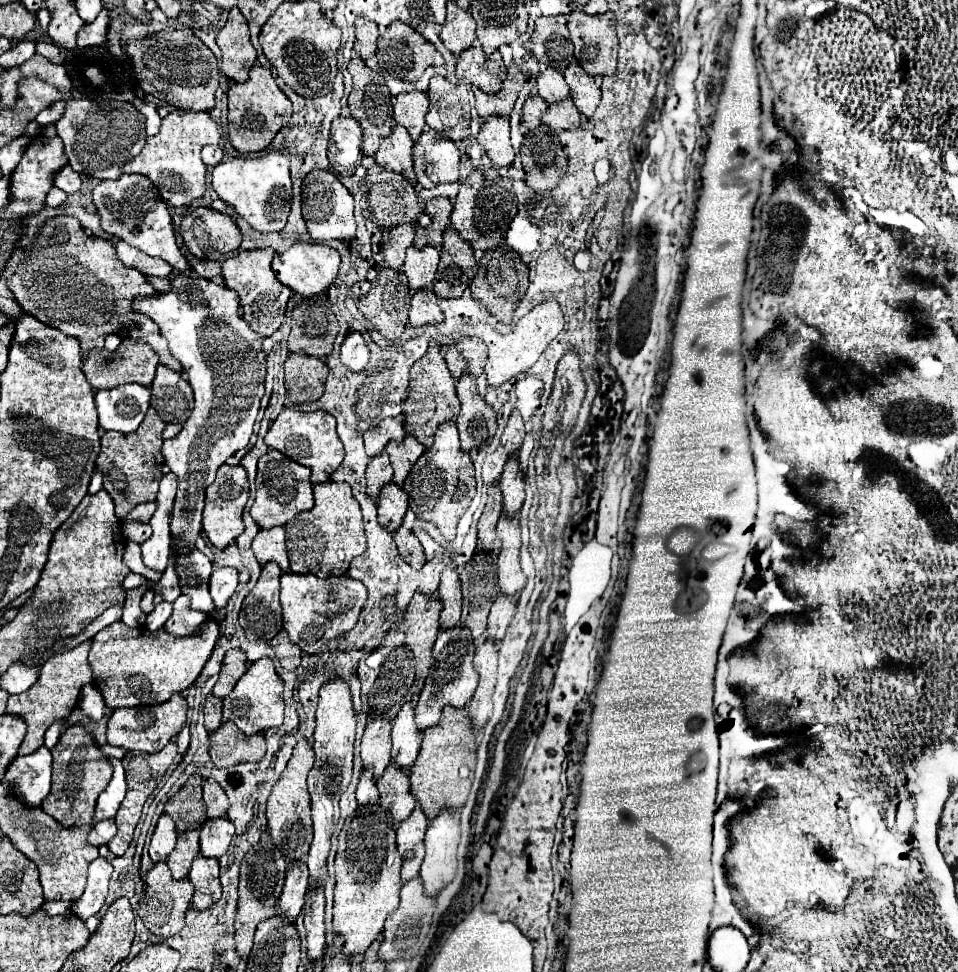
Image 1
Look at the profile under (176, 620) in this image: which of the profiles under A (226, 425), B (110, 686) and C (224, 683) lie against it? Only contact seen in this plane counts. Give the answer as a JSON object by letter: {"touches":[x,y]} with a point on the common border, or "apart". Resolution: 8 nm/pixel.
{"A":{"touches":[192,608]},"B":{"touches":[188,634]},"C":"apart"}

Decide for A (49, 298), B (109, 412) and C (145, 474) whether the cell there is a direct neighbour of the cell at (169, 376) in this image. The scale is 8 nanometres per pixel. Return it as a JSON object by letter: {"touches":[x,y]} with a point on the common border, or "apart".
{"A":{"touches":[172,369]},"B":{"touches":[150,396]},"C":{"touches":[158,414]}}

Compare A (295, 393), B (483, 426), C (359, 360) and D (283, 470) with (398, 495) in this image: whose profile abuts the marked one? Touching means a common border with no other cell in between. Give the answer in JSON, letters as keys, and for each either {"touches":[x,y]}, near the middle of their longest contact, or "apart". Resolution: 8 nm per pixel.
{"A":"apart","B":"apart","C":"apart","D":"apart"}

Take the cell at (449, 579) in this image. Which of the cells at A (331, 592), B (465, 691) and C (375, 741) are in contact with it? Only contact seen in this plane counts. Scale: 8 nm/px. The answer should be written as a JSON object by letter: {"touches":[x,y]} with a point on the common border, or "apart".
{"A":"apart","B":{"touches":[448,628]},"C":"apart"}

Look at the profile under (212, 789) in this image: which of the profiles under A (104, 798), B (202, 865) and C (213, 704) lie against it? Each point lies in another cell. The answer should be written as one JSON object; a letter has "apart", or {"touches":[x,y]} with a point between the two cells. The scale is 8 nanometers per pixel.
{"A":"apart","B":"apart","C":"apart"}

